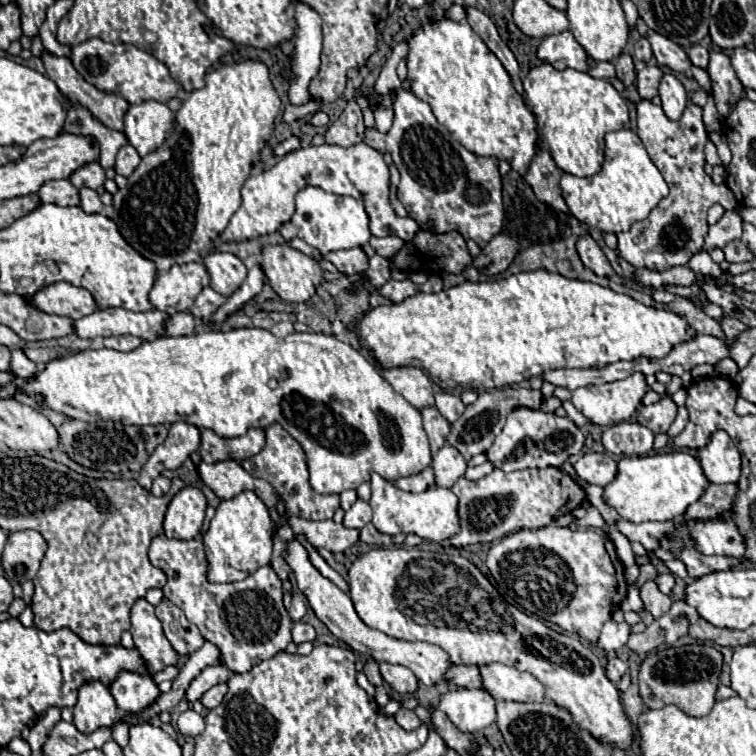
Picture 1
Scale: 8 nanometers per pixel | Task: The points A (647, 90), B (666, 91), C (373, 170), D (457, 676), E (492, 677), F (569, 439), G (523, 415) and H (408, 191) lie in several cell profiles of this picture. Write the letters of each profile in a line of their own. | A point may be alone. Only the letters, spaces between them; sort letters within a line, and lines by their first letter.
A
B
C
D
E
F G
H

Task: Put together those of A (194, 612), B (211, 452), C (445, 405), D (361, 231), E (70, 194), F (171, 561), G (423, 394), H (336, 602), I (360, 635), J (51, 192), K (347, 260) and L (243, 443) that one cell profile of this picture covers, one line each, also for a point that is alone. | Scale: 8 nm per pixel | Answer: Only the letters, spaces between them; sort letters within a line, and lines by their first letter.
A F
B L
C
D
E J
G
H I
K

